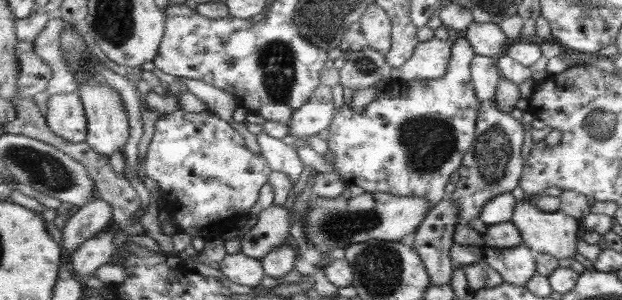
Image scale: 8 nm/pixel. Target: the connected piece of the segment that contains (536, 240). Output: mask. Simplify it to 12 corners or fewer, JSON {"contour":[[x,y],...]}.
{"contour":[[516,201],[510,221],[532,250],[574,257],[578,220]]}

